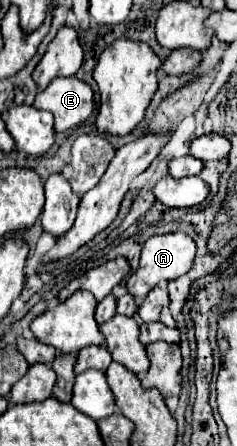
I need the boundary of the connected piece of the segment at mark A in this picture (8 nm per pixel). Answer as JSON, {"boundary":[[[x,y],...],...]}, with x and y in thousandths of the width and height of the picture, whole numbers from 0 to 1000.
{"boundary":[[[726,520],[726,525],[684,525],[684,529],[641,529],[608,543],[599,565],[591,565],[591,596],[565,614],[549,614],[532,632],[532,650],[574,668],[608,673],[616,659],[667,637],[667,632],[709,632],[734,628],[768,614],[785,614],[810,601],[827,574],[827,547],[819,538],[776,525],[776,520]]]}

